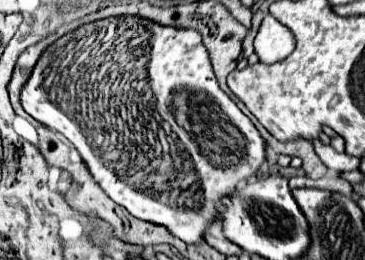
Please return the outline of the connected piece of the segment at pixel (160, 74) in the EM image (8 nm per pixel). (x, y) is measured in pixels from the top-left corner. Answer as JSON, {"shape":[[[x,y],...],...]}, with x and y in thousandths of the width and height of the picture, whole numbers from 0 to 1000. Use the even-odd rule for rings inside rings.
{"shape":[[[321,62],[321,69],[288,69],[288,77],[266,77],[249,92],[233,92],[211,115],[200,115],[195,131],[178,131],[173,146],[162,146],[145,177],[134,177],[112,231],[101,238],[79,315],[68,323],[63,354],[58,354],[58,400],[68,415],[68,431],[79,446],[90,446],[101,469],[156,500],[162,515],[173,515],[222,592],[222,608],[238,623],[255,685],[271,700],[271,715],[332,792],[342,792],[370,838],[403,846],[403,854],[425,854],[425,862],[447,862],[463,877],[468,900],[479,900],[485,915],[496,915],[512,938],[556,938],[562,931],[562,892],[573,885],[573,869],[584,854],[600,846],[600,808],[616,785],[616,769],[627,762],[627,746],[638,746],[638,731],[649,723],[649,708],[671,708],[688,677],[710,669],[715,631],[726,623],[726,538],[710,515],[710,500],[699,492],[699,477],[649,415],[649,400],[600,338],[595,292],[584,277],[578,254],[578,223],[573,200],[562,192],[556,162],[551,162],[551,131],[540,115],[490,115],[490,108],[468,108],[468,100],[441,100],[430,85],[414,77],[392,77],[375,62]],[[441,546],[496,546],[490,577],[447,577]],[[507,623],[512,646],[534,654],[534,700],[518,715],[468,715],[463,723],[463,692],[485,685],[485,677],[507,677]],[[403,669],[430,669],[430,677],[408,677],[408,715],[397,738],[397,677]]]}

